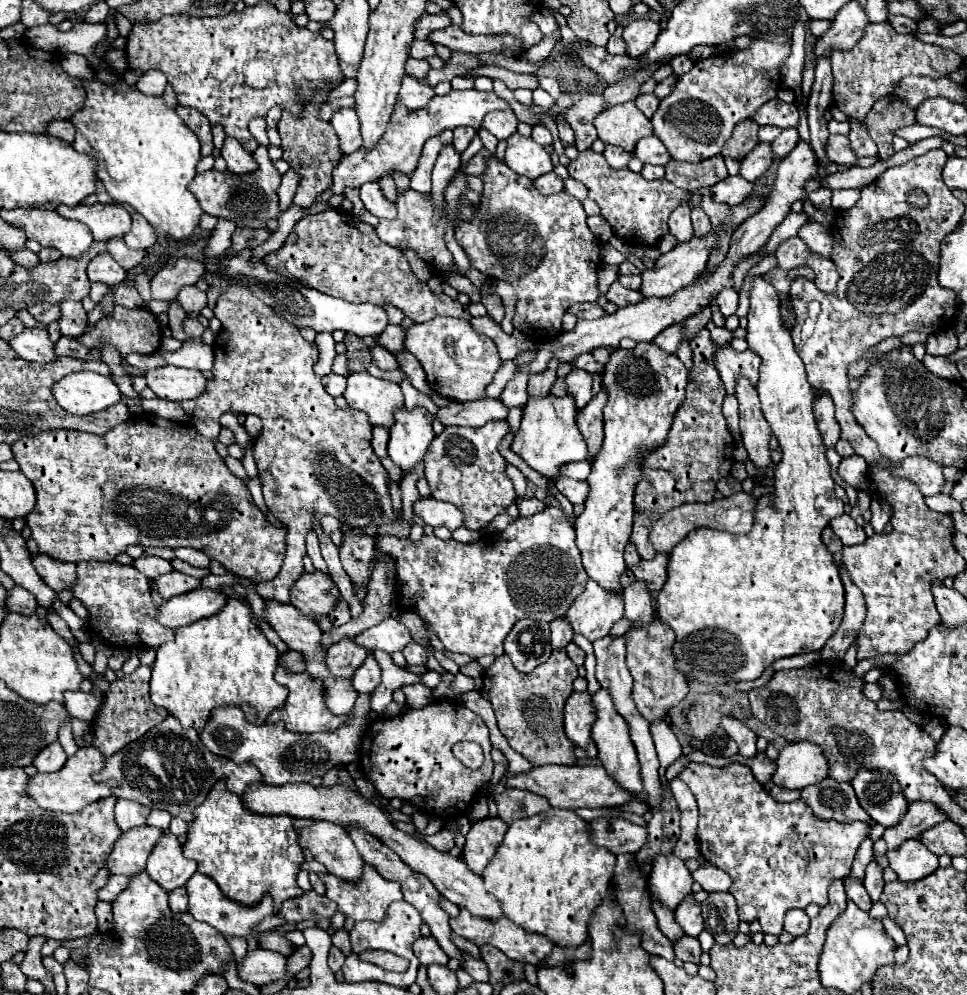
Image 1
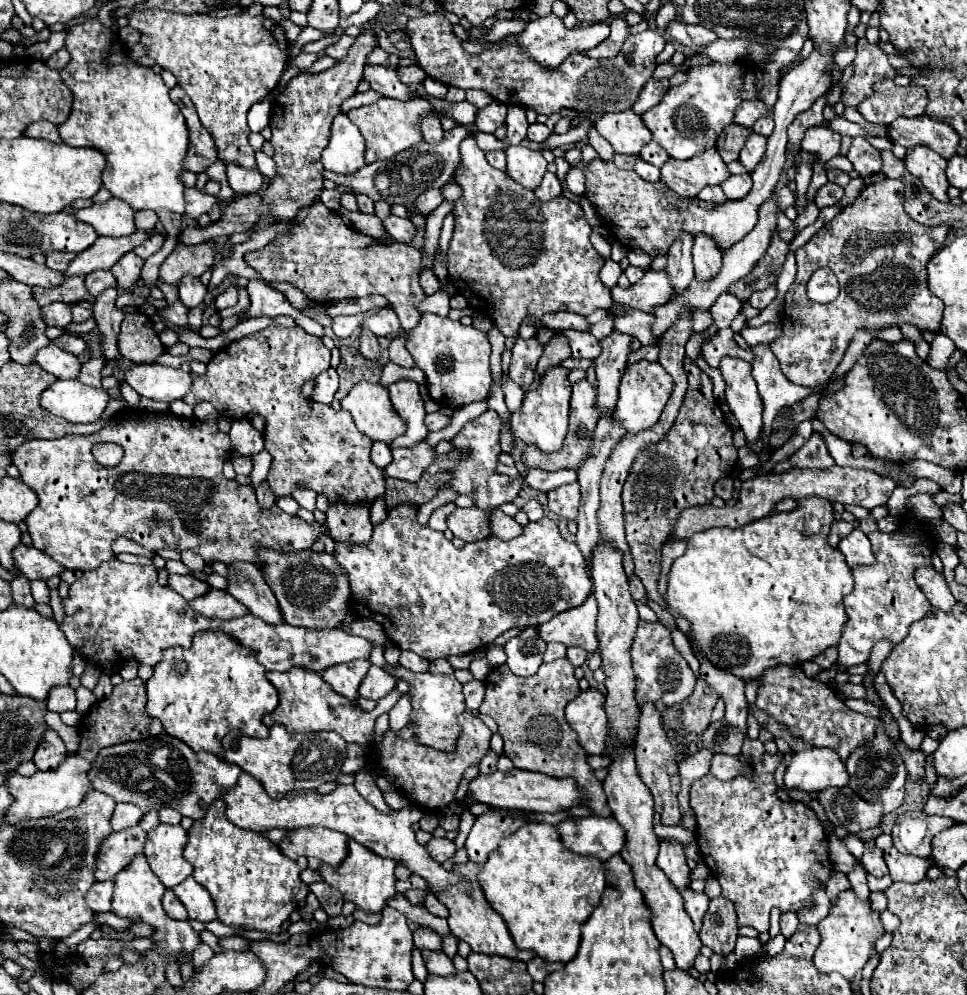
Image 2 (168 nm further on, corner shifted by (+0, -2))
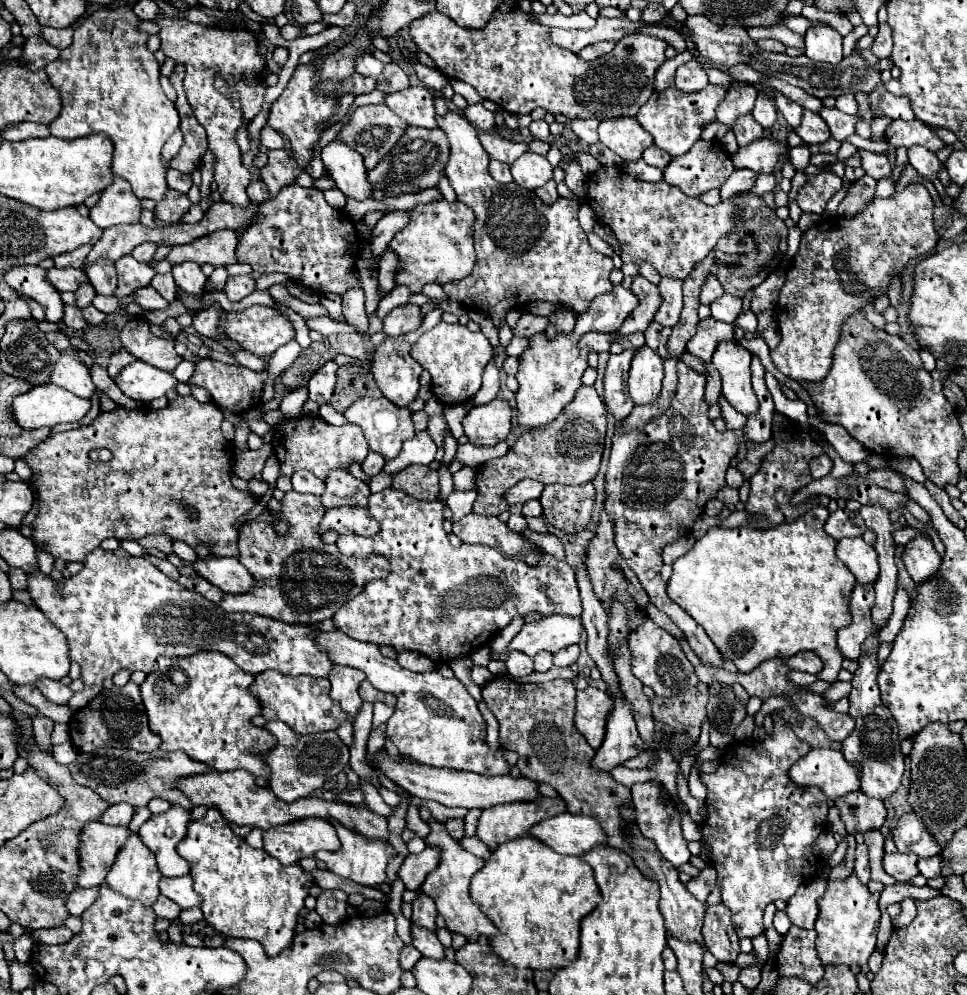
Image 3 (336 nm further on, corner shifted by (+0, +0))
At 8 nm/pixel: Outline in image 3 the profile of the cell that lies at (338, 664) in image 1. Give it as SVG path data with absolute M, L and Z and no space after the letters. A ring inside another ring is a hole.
M334 666L328 680L332 682L330 698L340 702L342 710L350 716L356 716L360 710L362 698L358 696L358 686L364 680L364 672L352 668L352 666Z

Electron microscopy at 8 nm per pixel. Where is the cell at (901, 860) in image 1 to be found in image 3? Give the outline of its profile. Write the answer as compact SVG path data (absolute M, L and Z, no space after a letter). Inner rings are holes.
M894 852L894 854L884 856L884 870L890 876L894 876L898 882L910 882L918 874L916 862L918 862L918 858L914 854Z

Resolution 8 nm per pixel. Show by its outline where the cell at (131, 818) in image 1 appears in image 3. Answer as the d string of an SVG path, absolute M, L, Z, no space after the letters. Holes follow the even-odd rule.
M116 804L116 806L110 806L104 812L104 816L100 816L100 822L110 826L128 826L132 820L132 814L134 814L134 808L130 804Z

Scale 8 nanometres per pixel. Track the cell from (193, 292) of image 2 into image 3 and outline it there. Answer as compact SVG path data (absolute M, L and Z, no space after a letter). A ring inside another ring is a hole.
M192 262L178 264L178 266L172 268L172 276L176 280L176 286L186 294L200 296L200 292L204 290L206 276L204 276L204 272L200 270L198 264L192 264Z

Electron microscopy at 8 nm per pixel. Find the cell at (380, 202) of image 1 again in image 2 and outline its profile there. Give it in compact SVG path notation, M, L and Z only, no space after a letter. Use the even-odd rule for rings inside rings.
M390 216L384 220L384 228L386 232L396 240L396 242L402 242L402 244L410 244L414 234L416 234L416 224L408 218L396 218L396 216Z

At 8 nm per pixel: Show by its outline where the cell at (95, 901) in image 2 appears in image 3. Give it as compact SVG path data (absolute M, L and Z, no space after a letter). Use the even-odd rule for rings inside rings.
M76 888L76 892L72 892L72 896L68 896L68 912L72 912L72 916L80 916L84 910L88 910L96 898L100 894L100 888Z

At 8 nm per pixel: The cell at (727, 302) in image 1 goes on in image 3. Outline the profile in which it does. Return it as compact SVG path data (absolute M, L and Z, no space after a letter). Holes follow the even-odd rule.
M724 294L710 304L710 310L712 310L714 320L734 322L738 318L738 314L742 312L742 298L732 296L732 294Z

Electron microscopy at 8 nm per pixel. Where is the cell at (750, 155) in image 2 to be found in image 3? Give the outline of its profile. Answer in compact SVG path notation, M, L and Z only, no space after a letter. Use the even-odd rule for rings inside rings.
M752 114L742 116L740 120L736 120L736 124L732 126L732 130L734 130L734 134L736 134L736 140L738 140L738 146L740 146L740 148L752 144L754 140L764 138L764 128L754 122Z

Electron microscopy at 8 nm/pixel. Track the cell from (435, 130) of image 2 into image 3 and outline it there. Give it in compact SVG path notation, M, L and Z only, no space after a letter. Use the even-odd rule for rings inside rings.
M410 86L402 92L386 94L384 104L404 118L410 126L422 128L436 128L436 110L434 110L434 96L424 86Z

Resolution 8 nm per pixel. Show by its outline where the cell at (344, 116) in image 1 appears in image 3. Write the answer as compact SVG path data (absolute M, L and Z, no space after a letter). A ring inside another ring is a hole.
M332 140L322 148L322 162L326 172L334 178L338 190L354 200L366 200L372 194L372 188L366 180L364 158L340 140Z

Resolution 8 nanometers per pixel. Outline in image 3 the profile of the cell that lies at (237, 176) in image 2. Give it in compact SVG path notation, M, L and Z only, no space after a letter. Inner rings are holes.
M262 180L250 182L248 188L246 188L246 192L248 192L248 198L250 198L252 202L264 202L266 198L270 198L270 196L268 196L268 188L266 188L266 184L264 184Z

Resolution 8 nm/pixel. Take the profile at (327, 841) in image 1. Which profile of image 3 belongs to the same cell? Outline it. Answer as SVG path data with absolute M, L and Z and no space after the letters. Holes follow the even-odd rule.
M296 820L296 824L264 832L264 850L284 866L314 856L318 850L336 852L338 848L336 828L326 820Z

